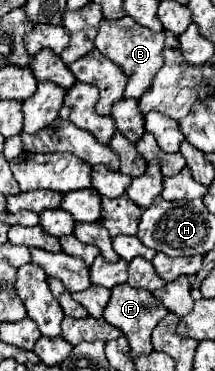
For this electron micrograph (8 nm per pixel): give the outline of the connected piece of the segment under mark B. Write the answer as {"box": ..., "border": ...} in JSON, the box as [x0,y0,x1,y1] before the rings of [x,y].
{"box":[96,17,164,99],"border":[[[122,17],[118,21],[104,19],[100,23],[100,33],[96,37],[96,49],[100,53],[104,53],[108,59],[116,61],[124,69],[124,73],[128,75],[128,85],[126,85],[124,97],[140,99],[142,93],[146,93],[146,89],[152,85],[154,73],[162,67],[162,61],[164,61],[164,57],[162,57],[164,31],[152,33],[150,29],[144,29],[142,25],[132,21],[132,17]]]}

